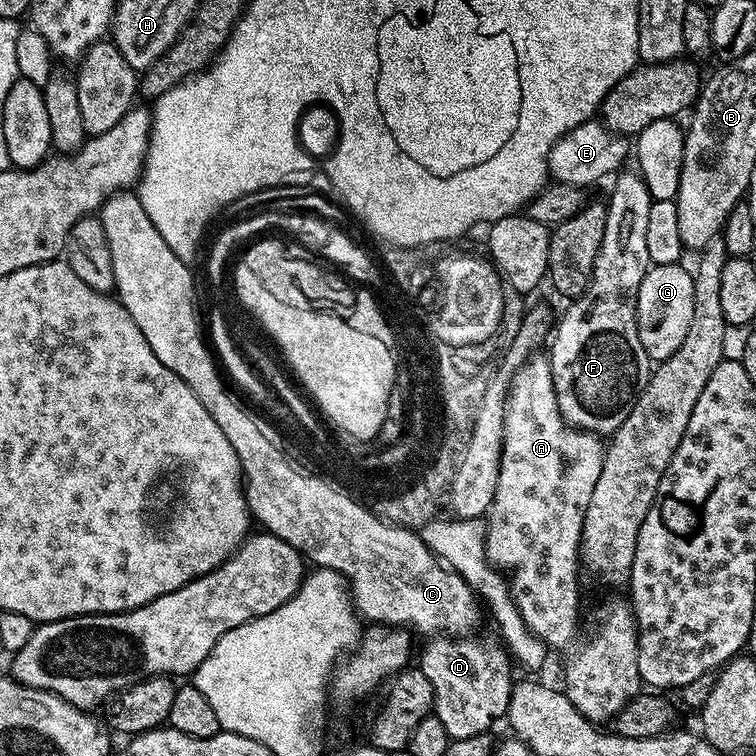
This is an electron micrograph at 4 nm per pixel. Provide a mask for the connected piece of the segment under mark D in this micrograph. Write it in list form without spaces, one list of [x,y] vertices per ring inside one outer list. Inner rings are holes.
[[[439,635],[425,643],[428,645],[420,660],[418,656],[422,674],[426,674],[426,678],[430,678],[430,686],[434,686],[434,714],[438,722],[446,726],[449,741],[483,736],[492,730],[488,728],[494,727],[499,720],[501,723],[508,715],[514,683],[513,661],[499,643],[487,644],[484,640],[472,639],[476,638]]]

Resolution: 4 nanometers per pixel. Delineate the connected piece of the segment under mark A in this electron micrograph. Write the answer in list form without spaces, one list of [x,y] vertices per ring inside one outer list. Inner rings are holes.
[[[536,354],[529,359],[527,364],[520,368],[520,371],[512,377],[512,382],[508,390],[508,398],[504,409],[504,449],[500,455],[500,477],[498,486],[494,490],[492,507],[486,513],[486,531],[484,534],[484,554],[488,557],[488,563],[493,566],[509,564],[516,568],[512,572],[512,584],[510,583],[510,595],[516,601],[516,608],[520,612],[520,617],[524,619],[524,624],[537,638],[549,649],[560,652],[564,659],[564,684],[562,691],[565,696],[574,702],[576,709],[581,712],[587,720],[592,721],[597,726],[604,726],[607,722],[615,721],[616,716],[627,706],[630,701],[636,699],[642,692],[642,681],[638,662],[640,661],[640,643],[636,640],[636,618],[632,615],[632,609],[627,603],[620,600],[612,600],[600,612],[600,621],[596,624],[596,633],[593,636],[580,636],[580,576],[582,577],[582,565],[580,563],[580,539],[584,529],[584,515],[586,506],[590,506],[590,494],[594,494],[594,486],[598,483],[598,474],[602,470],[604,461],[605,445],[601,437],[595,432],[581,432],[579,428],[573,428],[567,424],[564,416],[558,410],[556,401],[556,391],[552,381],[552,366],[547,355]]]

